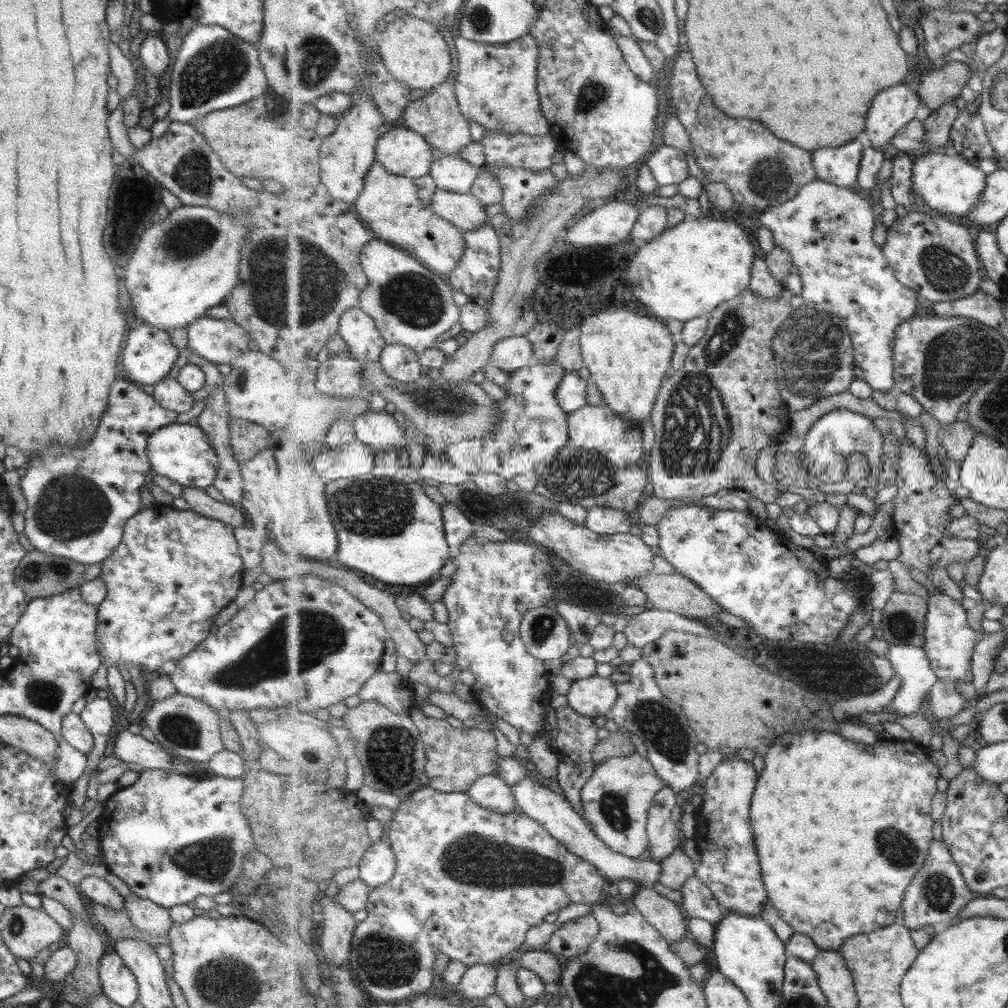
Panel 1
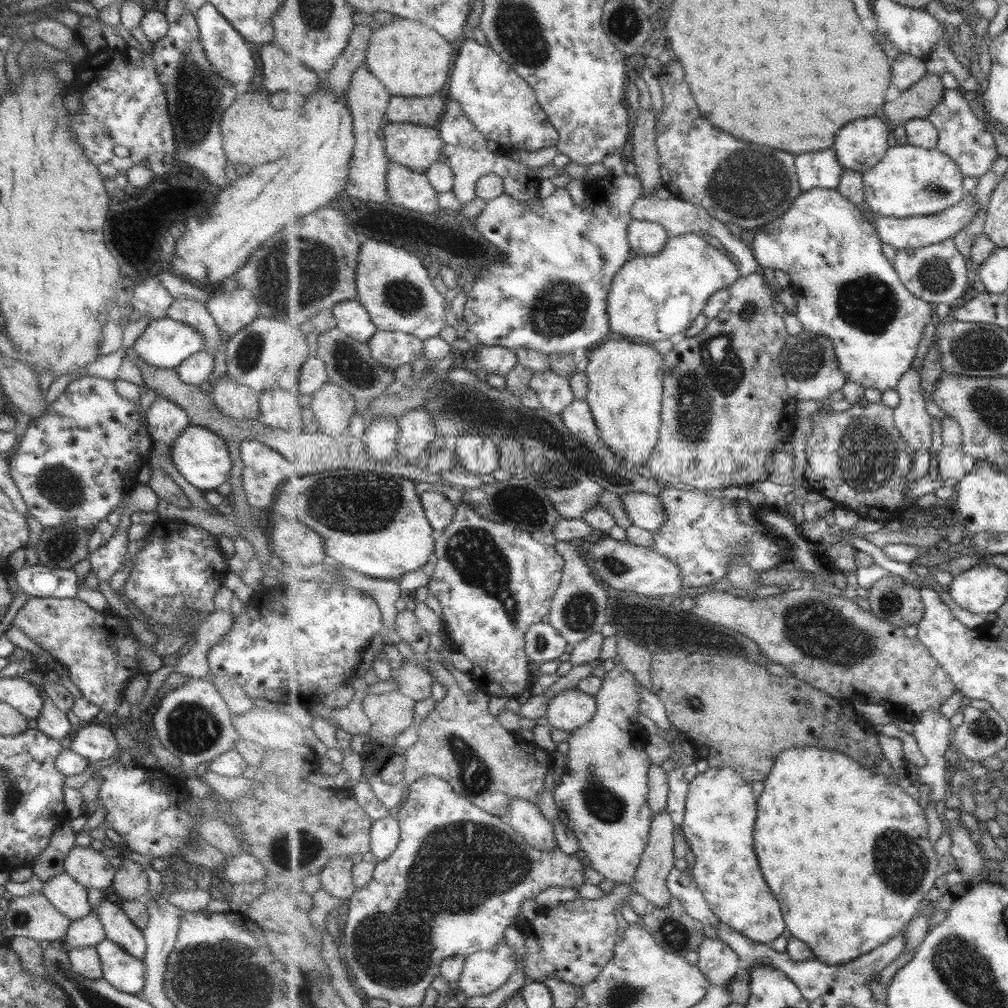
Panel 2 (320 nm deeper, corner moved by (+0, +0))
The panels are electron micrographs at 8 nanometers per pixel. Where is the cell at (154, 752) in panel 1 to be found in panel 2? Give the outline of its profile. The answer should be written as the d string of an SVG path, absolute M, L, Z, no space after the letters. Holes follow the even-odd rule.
M92 723L81 725L69 744L71 751L87 759L90 764L97 765L113 756L117 747L114 734L110 730Z

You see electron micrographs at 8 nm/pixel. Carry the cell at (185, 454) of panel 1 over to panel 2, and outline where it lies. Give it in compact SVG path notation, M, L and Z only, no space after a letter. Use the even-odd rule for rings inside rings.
M187 425L184 431L175 439L170 454L179 474L202 492L213 490L228 481L231 460L224 439L206 428L197 425Z

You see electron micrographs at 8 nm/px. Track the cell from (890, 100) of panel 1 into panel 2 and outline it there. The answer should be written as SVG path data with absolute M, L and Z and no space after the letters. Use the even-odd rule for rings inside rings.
M881 111L843 128L835 138L839 162L846 170L869 171L889 150L889 130Z

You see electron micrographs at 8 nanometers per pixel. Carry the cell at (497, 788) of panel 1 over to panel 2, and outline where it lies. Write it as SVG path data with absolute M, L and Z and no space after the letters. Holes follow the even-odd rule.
M513 798L510 814L502 819L510 824L531 846L545 853L558 847L556 828L539 810L539 806L525 798Z

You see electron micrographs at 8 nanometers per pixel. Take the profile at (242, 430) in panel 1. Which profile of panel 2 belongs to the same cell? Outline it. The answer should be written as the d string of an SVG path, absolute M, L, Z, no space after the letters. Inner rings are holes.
M219 376L212 389L215 406L234 419L255 419L258 416L258 394L245 384L237 384L227 378Z

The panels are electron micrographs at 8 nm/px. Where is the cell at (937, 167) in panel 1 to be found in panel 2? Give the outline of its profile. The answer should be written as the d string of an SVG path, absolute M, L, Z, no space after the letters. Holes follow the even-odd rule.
M894 145L889 147L887 154L879 164L876 164L864 174L864 188L866 191L866 204L877 215L909 218L916 216L929 216L946 211L957 206L968 194L963 188L963 178L960 166L944 152L937 149L921 148L919 145Z

